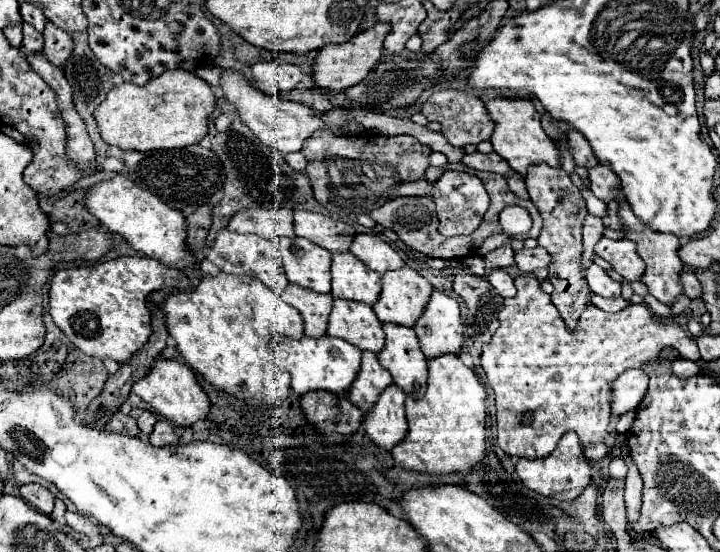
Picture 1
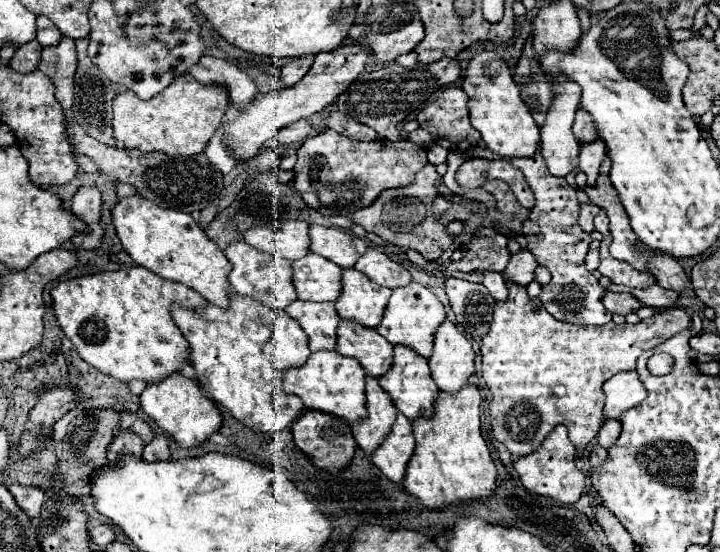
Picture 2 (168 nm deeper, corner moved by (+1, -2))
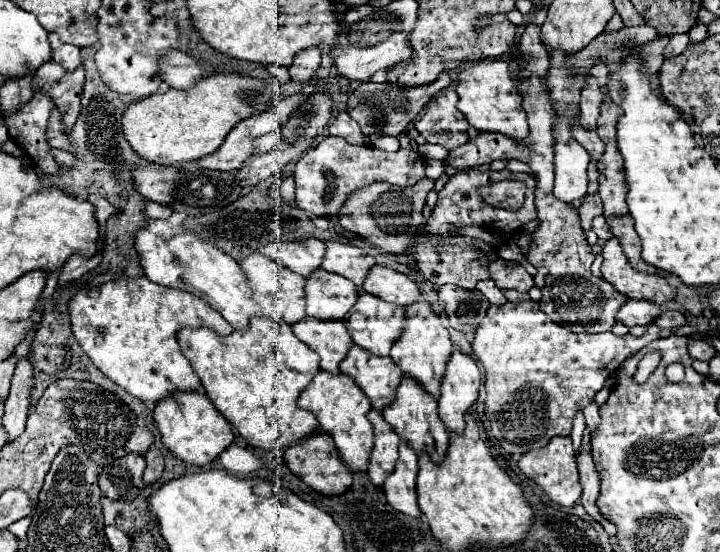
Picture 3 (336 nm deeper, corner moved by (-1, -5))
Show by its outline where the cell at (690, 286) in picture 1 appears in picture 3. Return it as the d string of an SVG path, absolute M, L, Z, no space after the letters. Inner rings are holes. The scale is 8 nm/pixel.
M630 216L610 218L608 226L612 228L612 234L620 240L622 250L630 260L630 266L634 266L638 272L650 272L650 274L654 272L654 274L660 274L664 278L670 276L670 274L662 274L662 270L654 270L654 266L640 260L640 242L638 242L638 234L634 230L634 220Z

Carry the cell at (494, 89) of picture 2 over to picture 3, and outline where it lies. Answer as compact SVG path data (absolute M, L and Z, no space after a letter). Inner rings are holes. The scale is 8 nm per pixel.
M480 60L458 74L458 88L460 100L458 110L468 118L472 128L480 132L500 132L516 142L524 142L528 136L526 112L522 108L522 96L516 90L516 84L510 76L506 60Z

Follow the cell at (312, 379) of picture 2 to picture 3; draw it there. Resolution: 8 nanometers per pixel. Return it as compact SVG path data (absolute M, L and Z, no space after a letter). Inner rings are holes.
M320 370L310 380L306 390L302 390L302 394L298 396L298 406L316 414L320 428L326 430L328 434L332 434L340 456L344 458L344 462L348 464L348 468L352 472L366 470L368 456L370 456L370 450L374 444L374 434L372 434L370 420L368 420L370 398L366 398L366 394L362 394L362 390L358 390L358 384L352 378L346 378L346 374L342 374L342 372L330 374L326 370Z

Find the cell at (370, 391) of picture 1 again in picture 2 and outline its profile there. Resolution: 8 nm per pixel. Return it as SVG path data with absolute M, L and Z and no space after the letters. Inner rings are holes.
M366 379L366 409L368 419L354 423L352 435L358 447L370 457L384 443L384 435L390 433L398 411L376 379Z

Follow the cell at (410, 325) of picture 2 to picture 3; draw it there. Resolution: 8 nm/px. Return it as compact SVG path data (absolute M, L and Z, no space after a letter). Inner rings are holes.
M414 302L414 306L406 306L404 310L406 310L406 326L398 342L394 342L394 348L390 350L390 358L400 366L404 374L416 378L426 388L426 392L438 398L444 366L454 350L448 330L442 326L442 316L434 312L428 302Z

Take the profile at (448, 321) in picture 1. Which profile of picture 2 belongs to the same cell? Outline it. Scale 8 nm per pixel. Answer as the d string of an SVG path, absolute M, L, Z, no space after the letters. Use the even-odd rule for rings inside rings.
M446 319L436 331L434 353L428 361L438 389L454 395L468 385L468 379L474 373L474 359L476 353L472 343Z

